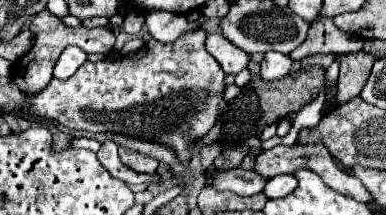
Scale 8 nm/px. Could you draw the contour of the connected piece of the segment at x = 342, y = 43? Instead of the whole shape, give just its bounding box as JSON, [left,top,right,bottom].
[290,19,364,61]

